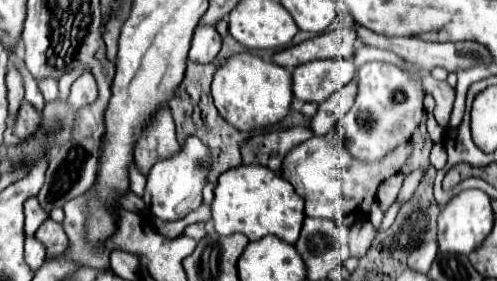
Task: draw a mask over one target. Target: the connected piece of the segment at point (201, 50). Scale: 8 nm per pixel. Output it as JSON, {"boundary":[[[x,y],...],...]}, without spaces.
{"boundary":[[[199,25],[191,41],[189,59],[193,63],[211,63],[219,51],[221,51],[221,35],[217,33],[217,29],[211,25],[205,27]]]}

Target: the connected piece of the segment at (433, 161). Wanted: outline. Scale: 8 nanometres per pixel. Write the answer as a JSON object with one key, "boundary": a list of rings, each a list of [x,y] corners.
{"boundary":[[[441,143],[434,144],[430,152],[430,164],[437,170],[443,169],[447,163],[448,155],[443,146]]]}

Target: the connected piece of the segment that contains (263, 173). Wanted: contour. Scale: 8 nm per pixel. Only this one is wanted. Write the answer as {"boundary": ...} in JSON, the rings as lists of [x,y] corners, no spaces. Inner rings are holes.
{"boundary":[[[239,165],[219,177],[211,213],[215,231],[223,237],[243,233],[249,241],[259,241],[265,235],[277,235],[287,243],[295,243],[305,219],[305,201],[279,173],[263,165]]]}

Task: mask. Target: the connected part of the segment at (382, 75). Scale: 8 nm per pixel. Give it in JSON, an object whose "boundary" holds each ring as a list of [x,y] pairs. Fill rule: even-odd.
{"boundary":[[[367,63],[359,67],[359,93],[349,113],[337,121],[335,135],[327,135],[329,143],[341,143],[353,159],[369,163],[387,157],[393,149],[411,139],[425,117],[421,85],[389,63]]]}

